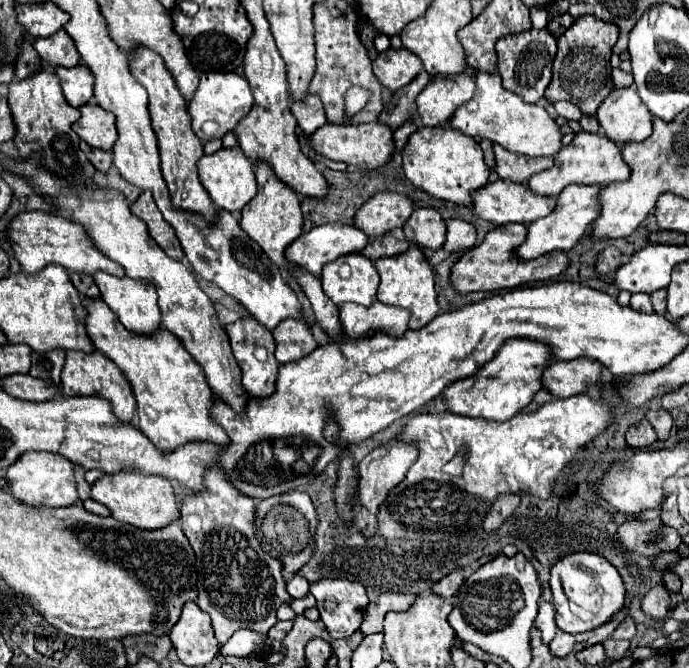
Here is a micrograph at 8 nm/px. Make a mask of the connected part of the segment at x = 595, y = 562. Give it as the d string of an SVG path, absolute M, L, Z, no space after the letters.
M589 552L569 554L551 568L551 592L557 626L569 634L593 630L625 606L625 586L619 572L603 556Z

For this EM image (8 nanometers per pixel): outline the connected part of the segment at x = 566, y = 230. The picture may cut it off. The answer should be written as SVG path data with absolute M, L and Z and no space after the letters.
M579 184L567 186L555 198L555 210L551 214L527 224L527 238L519 248L515 248L515 254L523 260L533 260L553 250L563 250L563 252L571 250L577 244L577 240L591 228L593 220L599 214L599 204L597 204L599 190L601 190L599 186L579 186Z

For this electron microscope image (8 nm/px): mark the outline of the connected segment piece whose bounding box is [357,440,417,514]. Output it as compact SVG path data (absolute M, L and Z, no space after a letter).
M389 440L387 444L377 446L371 454L367 454L359 462L359 466L357 466L357 472L359 472L359 478L357 478L357 496L359 496L359 502L367 508L369 514L377 512L379 504L387 498L389 490L393 486L397 486L405 478L409 466L415 460L417 460L417 448L413 448L413 444L401 444L397 440L395 442Z

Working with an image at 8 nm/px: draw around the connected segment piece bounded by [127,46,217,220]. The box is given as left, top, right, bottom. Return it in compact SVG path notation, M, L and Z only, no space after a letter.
M137 46L137 48L129 50L127 56L129 56L129 68L131 68L133 78L149 94L149 114L151 114L153 130L159 140L161 172L169 186L173 206L179 210L201 212L201 216L205 216L207 220L213 220L213 216L217 216L217 208L213 208L213 202L209 200L209 196L205 196L205 188L201 188L201 182L197 176L195 162L203 156L203 144L191 130L189 114L187 114L187 100L181 96L171 72L165 68L165 64L157 52L153 52L145 46Z

